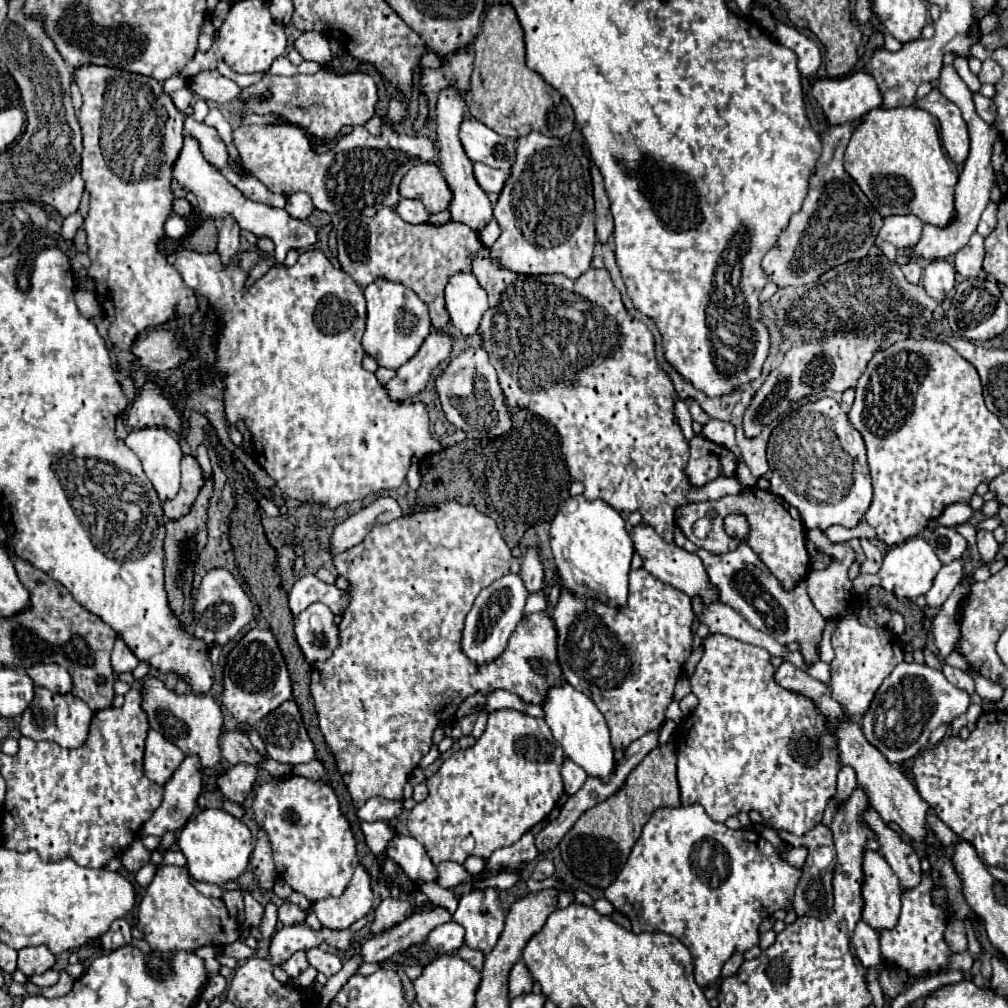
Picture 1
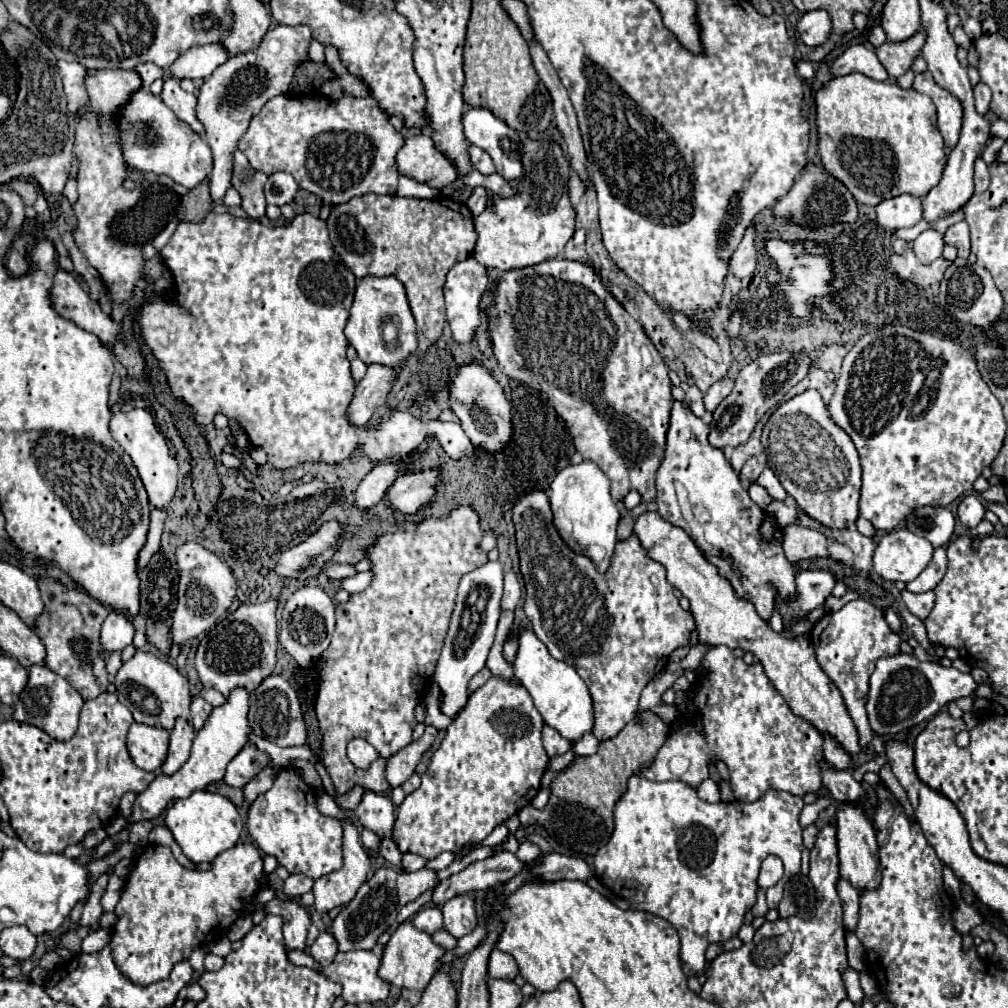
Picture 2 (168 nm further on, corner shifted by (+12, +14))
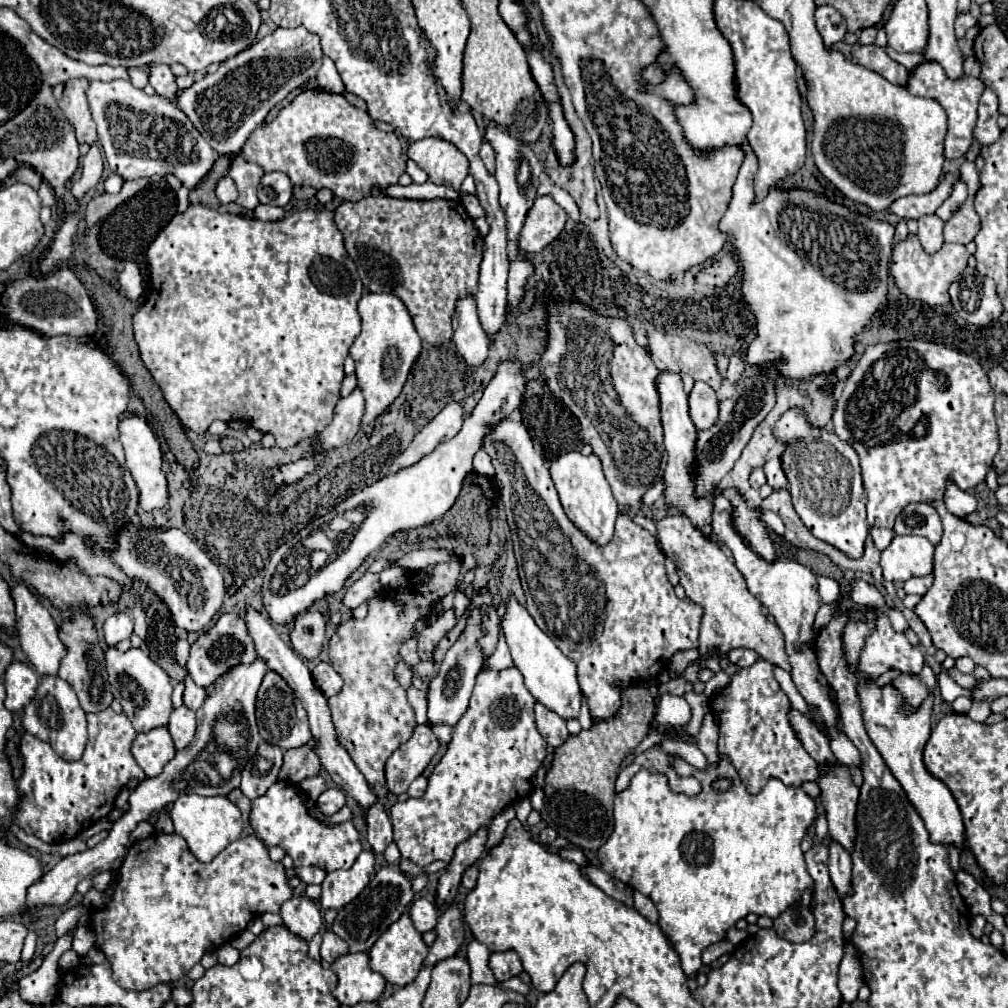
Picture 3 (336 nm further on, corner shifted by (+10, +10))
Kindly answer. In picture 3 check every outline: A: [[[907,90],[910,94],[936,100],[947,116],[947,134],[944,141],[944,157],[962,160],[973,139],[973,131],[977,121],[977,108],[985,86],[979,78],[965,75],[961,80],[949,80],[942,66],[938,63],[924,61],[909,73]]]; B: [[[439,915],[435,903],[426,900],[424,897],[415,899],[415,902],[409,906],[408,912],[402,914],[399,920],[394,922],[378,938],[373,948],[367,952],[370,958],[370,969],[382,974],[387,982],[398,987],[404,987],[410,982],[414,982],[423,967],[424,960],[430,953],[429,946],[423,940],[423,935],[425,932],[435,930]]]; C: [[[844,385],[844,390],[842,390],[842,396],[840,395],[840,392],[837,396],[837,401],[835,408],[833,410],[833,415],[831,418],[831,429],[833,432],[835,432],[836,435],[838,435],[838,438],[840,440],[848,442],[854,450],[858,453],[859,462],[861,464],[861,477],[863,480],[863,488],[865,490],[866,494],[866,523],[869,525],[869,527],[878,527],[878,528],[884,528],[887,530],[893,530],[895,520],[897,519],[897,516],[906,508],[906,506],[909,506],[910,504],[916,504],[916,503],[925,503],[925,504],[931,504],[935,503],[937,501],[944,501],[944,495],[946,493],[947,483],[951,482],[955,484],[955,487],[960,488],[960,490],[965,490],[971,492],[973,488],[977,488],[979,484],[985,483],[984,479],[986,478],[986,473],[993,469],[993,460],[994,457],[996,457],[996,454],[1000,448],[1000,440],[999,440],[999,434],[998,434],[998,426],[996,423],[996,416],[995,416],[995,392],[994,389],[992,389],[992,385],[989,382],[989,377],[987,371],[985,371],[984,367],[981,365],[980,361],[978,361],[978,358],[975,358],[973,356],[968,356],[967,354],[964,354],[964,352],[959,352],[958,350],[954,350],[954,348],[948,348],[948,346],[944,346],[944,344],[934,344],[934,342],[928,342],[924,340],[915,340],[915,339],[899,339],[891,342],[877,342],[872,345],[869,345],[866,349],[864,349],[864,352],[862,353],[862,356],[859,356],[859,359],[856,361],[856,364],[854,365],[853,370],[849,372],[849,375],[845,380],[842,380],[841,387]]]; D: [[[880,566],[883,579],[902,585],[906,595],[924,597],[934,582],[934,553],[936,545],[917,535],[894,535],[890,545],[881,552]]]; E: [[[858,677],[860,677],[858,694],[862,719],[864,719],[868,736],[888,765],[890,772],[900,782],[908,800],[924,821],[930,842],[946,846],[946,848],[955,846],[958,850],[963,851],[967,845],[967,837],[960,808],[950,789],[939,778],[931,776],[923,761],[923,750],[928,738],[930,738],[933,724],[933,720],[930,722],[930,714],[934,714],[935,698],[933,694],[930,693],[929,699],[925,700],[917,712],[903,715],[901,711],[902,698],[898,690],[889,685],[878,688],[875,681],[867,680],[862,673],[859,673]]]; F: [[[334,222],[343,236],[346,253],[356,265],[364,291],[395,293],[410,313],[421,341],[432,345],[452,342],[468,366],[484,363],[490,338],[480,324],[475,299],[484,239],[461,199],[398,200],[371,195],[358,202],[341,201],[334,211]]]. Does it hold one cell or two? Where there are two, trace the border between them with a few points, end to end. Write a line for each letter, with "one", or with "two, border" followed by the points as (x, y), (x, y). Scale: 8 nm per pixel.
A: one
B: two, border (408, 912), (413, 926), (422, 935)
C: one
D: two, border (932, 573), (910, 577), (901, 584)
E: one
F: two, border (474, 295), (467, 293), (454, 304), (454, 313), (450, 323), (452, 326), (451, 341)

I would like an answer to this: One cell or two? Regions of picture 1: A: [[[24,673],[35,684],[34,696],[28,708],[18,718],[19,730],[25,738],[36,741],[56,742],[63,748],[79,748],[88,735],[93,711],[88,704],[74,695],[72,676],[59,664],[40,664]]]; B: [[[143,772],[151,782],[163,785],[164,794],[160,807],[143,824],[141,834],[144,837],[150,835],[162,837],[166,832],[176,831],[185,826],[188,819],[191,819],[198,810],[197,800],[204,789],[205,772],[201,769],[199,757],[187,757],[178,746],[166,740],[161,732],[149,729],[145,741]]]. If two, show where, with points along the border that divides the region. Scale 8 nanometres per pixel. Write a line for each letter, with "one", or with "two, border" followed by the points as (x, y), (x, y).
A: two, border (35, 686), (40, 685), (53, 693), (73, 693)
B: two, border (187, 757), (177, 766), (164, 785)

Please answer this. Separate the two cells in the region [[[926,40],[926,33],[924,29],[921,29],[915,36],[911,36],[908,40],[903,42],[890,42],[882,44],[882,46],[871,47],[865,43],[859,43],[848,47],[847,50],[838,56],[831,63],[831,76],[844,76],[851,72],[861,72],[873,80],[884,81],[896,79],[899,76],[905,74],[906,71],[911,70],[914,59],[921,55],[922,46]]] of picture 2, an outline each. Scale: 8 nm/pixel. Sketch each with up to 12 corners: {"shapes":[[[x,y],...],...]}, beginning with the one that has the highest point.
{"shapes":[[[921,29],[903,42],[875,47],[891,79],[911,70],[921,55],[926,33]],[[865,43],[848,47],[831,63],[831,76],[861,72],[873,80],[890,77]]]}

